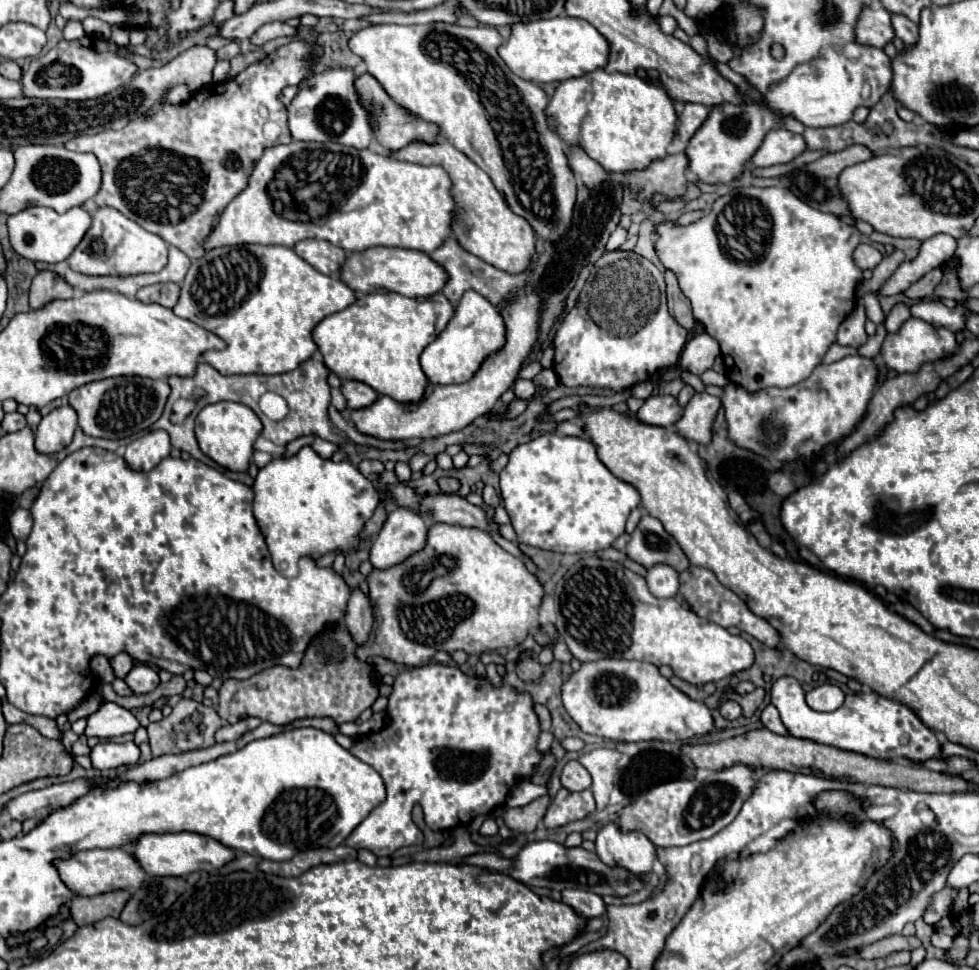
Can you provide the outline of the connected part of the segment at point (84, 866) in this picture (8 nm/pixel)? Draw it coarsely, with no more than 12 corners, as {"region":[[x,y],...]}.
{"region":[[130,848],[56,862],[80,896],[136,892],[146,872]]}

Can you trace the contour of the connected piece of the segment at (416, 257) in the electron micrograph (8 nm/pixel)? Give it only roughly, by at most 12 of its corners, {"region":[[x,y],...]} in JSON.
{"region":[[406,248],[348,252],[340,278],[360,292],[426,298],[450,280]]}

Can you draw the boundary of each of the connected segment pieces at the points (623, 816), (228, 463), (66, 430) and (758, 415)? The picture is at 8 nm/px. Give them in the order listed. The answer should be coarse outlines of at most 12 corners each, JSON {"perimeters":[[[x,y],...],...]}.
{"perimeters":[[[736,764],[660,784],[618,816],[654,846],[712,838],[756,770]],[[244,404],[200,410],[196,438],[218,466],[246,472],[262,422]],[[68,404],[42,418],[36,452],[62,452],[72,442],[76,412]],[[874,360],[820,364],[790,388],[726,384],[728,438],[772,462],[848,436]]]}

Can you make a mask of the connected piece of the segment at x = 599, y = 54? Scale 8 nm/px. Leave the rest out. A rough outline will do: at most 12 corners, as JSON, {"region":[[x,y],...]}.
{"region":[[570,16],[516,22],[498,56],[562,82],[604,68],[608,42]]}

